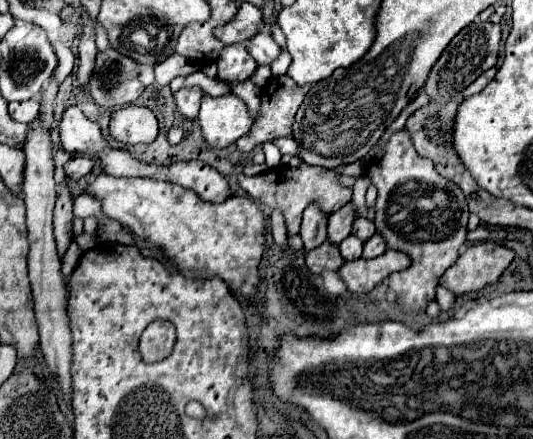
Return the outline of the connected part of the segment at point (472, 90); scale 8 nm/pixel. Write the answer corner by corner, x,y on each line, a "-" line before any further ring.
493,67
493,69
489,69
489,71
485,71
483,75
479,75
465,91
463,91
463,97
467,99
467,97
471,97
471,95
475,95
475,93
479,93
479,91
483,91
485,89
485,85
495,77
495,73
497,73
497,69

